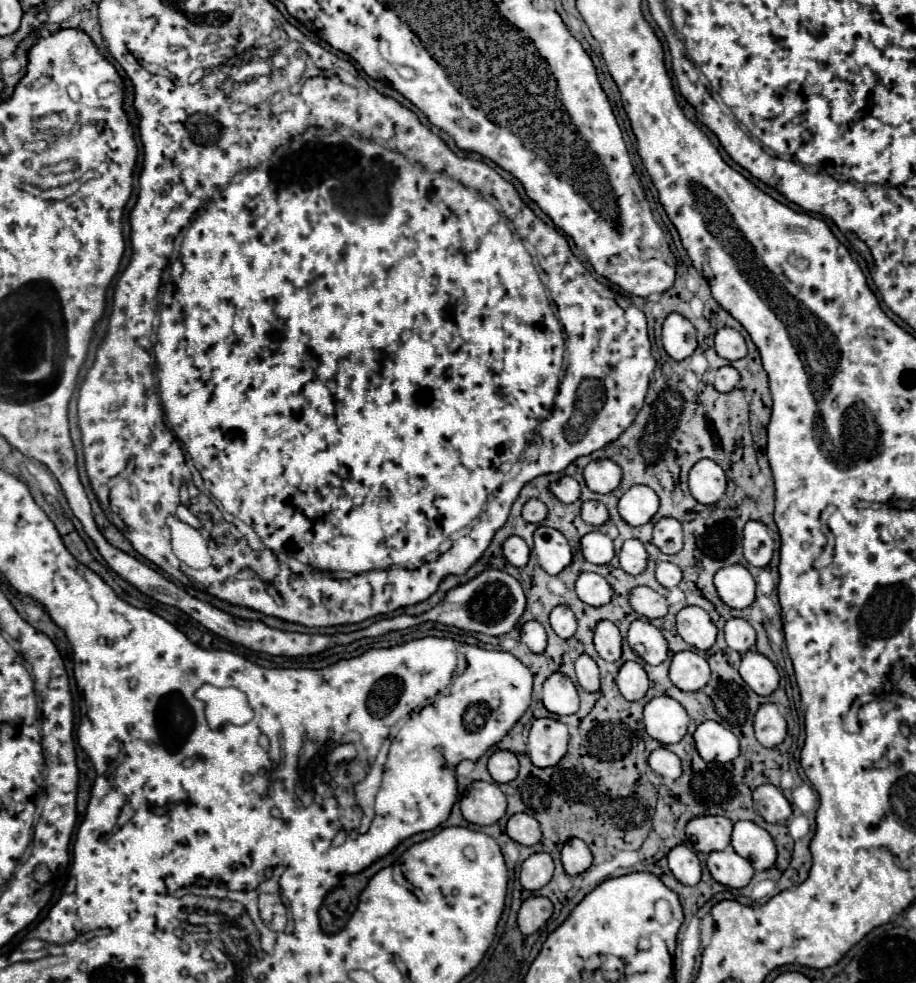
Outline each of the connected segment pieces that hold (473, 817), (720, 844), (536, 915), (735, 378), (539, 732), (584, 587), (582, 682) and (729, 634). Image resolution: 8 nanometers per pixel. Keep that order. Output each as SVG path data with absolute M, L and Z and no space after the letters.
M484 781L472 783L472 789L460 801L464 819L474 825L494 825L502 819L506 807L504 793L496 785Z
M696 817L688 823L686 835L692 841L694 849L700 853L724 851L730 845L732 821L726 817Z
M530 897L522 903L518 913L518 927L524 935L536 933L550 917L552 917L552 903L546 897Z
M720 367L714 375L714 387L720 391L720 393L730 393L740 381L740 373L734 369L734 367Z
M538 719L528 735L526 755L536 767L554 767L566 755L568 727L558 719Z
M582 573L576 581L576 593L582 603L592 605L592 607L602 607L608 605L612 599L612 587L610 583L598 575L598 573Z
M580 655L576 659L576 679L578 679L578 685L588 693L596 693L600 689L600 673L592 657Z
M730 619L724 627L724 633L726 633L726 643L730 649L734 649L738 653L746 653L746 651L754 649L756 631L752 629L752 625L746 619Z

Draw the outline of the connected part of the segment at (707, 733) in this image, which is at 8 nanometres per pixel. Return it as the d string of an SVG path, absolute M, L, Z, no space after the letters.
M704 721L694 733L694 743L704 761L728 763L740 755L736 735L716 721Z

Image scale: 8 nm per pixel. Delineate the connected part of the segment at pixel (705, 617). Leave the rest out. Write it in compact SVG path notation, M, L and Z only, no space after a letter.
M684 607L676 615L676 629L680 637L698 651L708 651L718 635L710 615L700 607Z

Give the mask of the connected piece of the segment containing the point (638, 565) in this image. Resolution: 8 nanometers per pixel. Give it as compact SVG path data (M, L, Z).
M630 539L622 545L622 551L618 555L620 565L626 573L642 573L648 565L648 555L644 545L638 539Z

